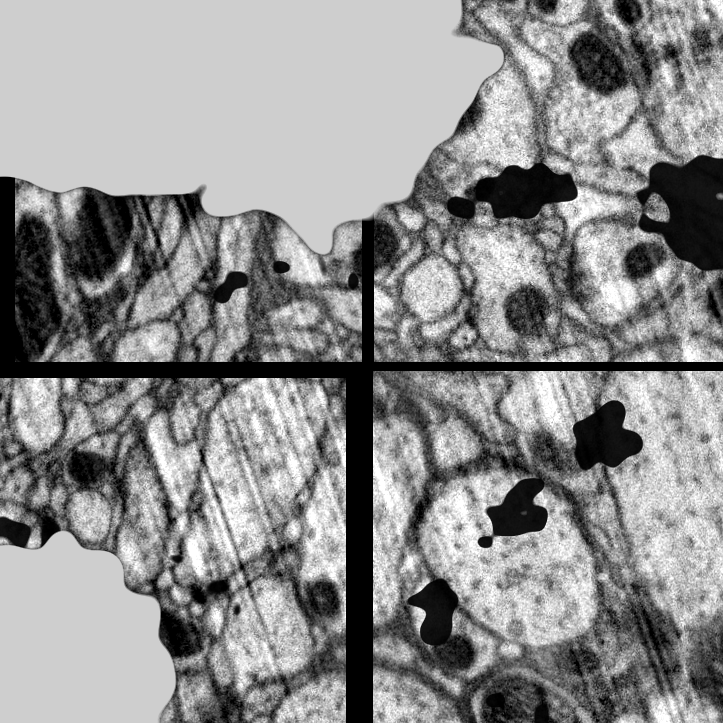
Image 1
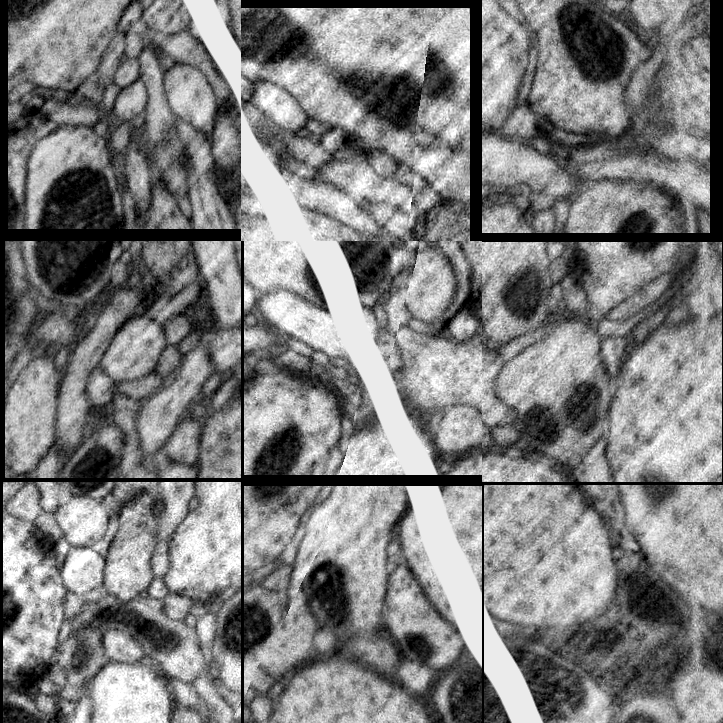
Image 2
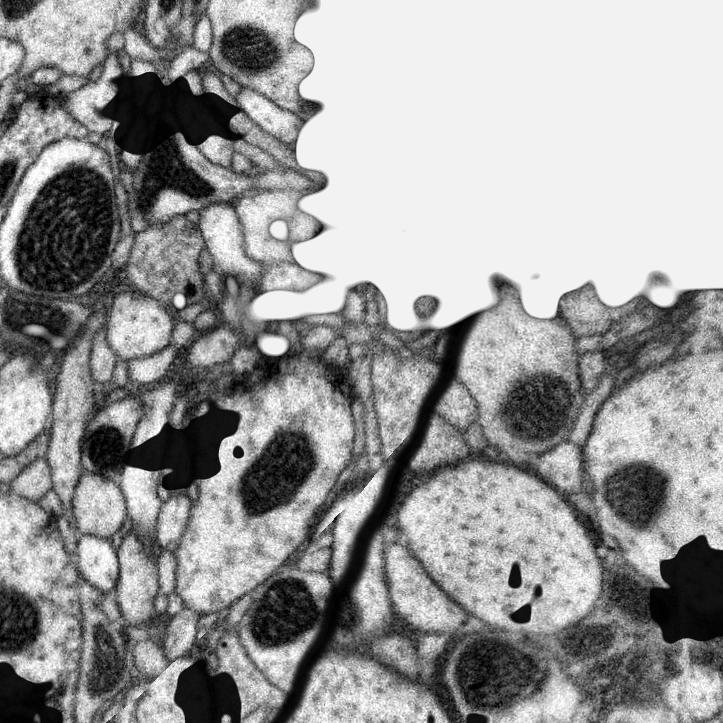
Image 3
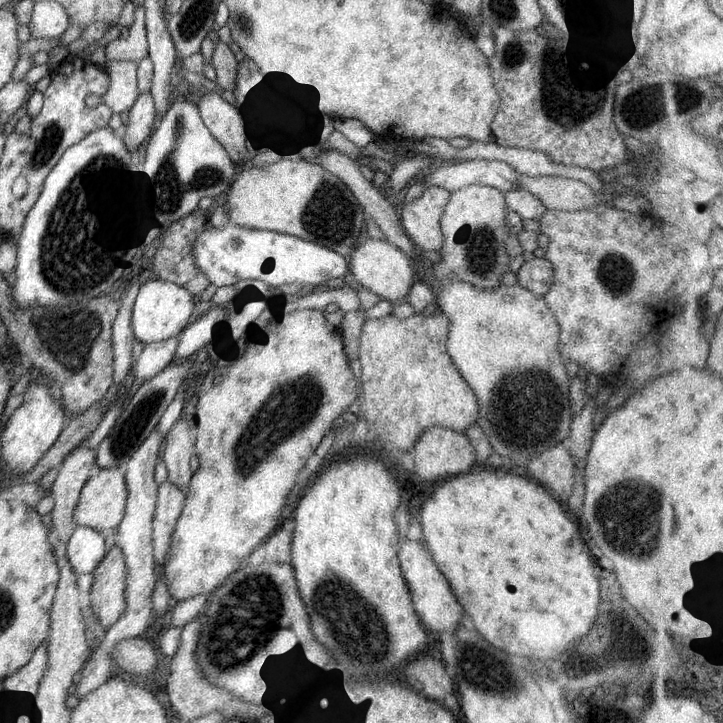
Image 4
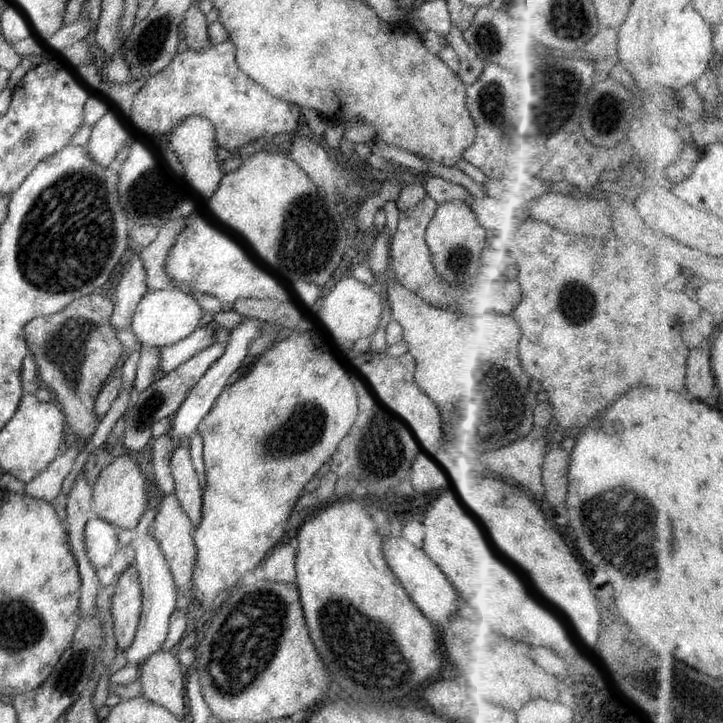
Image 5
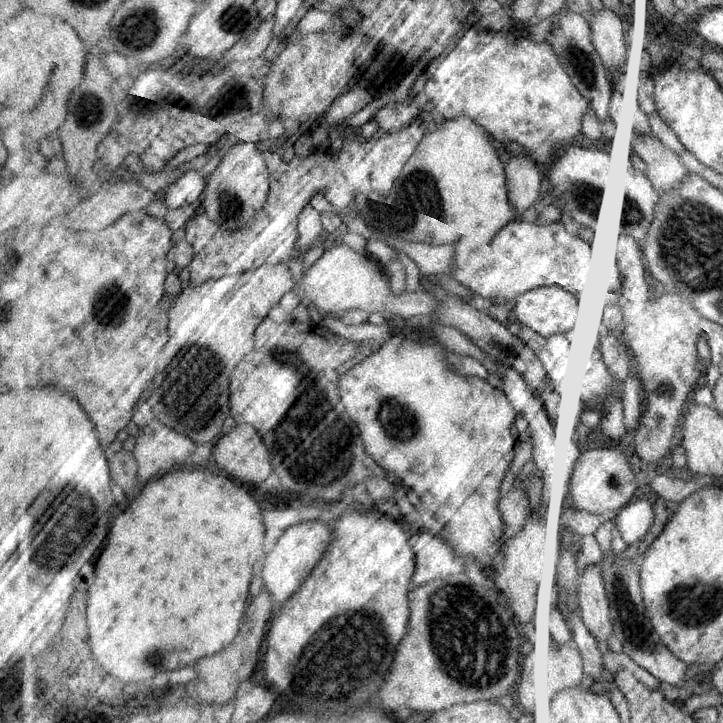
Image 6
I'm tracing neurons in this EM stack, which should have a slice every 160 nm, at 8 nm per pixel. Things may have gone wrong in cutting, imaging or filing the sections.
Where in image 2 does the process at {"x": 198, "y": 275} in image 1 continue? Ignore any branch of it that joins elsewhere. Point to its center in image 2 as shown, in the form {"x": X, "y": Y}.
{"x": 72, "y": 408}

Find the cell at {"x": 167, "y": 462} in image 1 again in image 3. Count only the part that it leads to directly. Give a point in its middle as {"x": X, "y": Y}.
{"x": 171, "y": 520}

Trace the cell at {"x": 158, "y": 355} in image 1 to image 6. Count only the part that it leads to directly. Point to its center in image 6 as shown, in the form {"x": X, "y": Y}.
{"x": 551, "y": 311}

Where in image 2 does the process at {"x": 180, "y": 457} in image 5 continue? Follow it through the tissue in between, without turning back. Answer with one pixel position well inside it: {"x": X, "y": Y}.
{"x": 181, "y": 448}

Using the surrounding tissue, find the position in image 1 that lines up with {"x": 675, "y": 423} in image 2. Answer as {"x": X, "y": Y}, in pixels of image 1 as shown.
{"x": 668, "y": 452}

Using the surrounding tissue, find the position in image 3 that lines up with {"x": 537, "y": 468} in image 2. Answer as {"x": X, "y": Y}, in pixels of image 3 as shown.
{"x": 514, "y": 471}

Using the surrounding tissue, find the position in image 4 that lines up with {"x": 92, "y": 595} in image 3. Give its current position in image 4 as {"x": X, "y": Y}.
{"x": 72, "y": 585}

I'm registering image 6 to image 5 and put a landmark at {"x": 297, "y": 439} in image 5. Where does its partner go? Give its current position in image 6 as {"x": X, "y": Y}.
{"x": 407, "y": 432}

